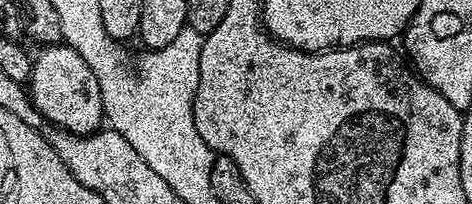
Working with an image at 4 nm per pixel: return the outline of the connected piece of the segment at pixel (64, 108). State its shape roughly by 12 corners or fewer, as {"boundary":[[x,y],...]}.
{"boundary":[[65,43],[37,50],[30,102],[70,133],[103,124],[100,83]]}

